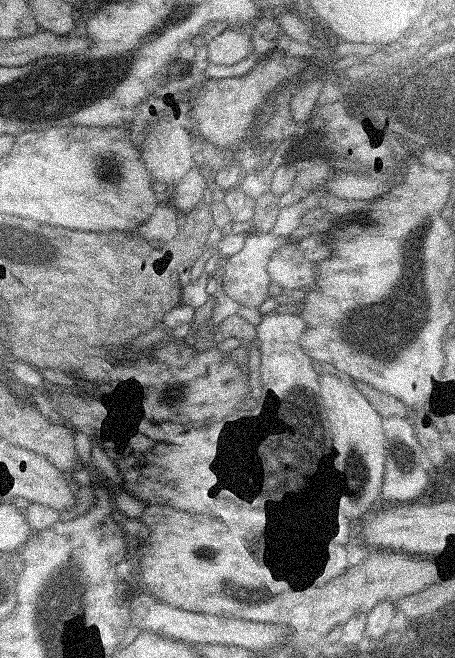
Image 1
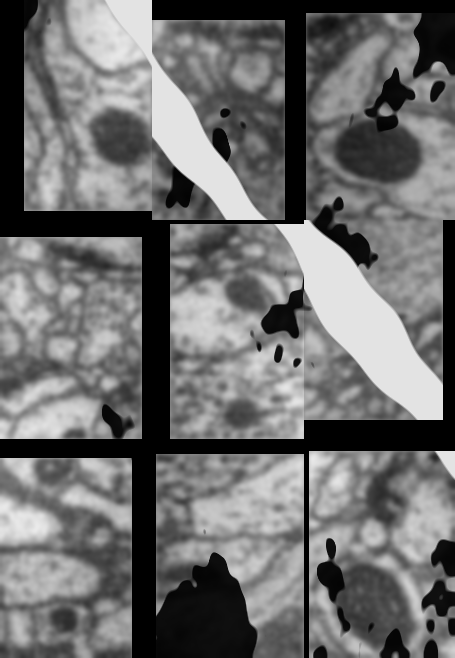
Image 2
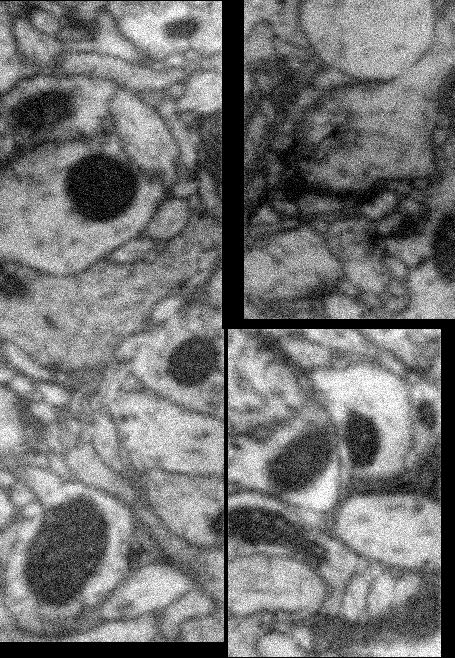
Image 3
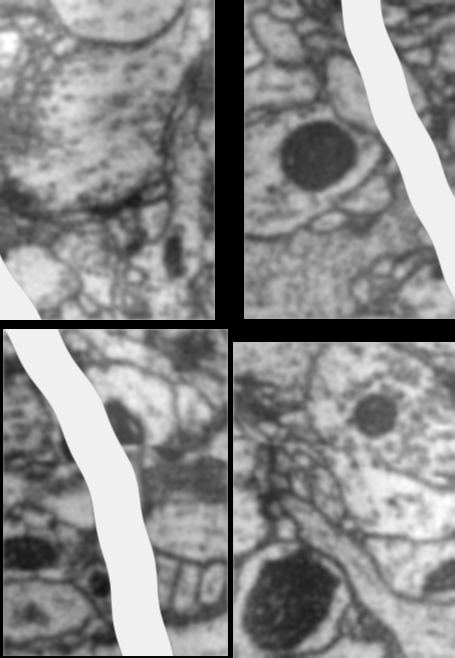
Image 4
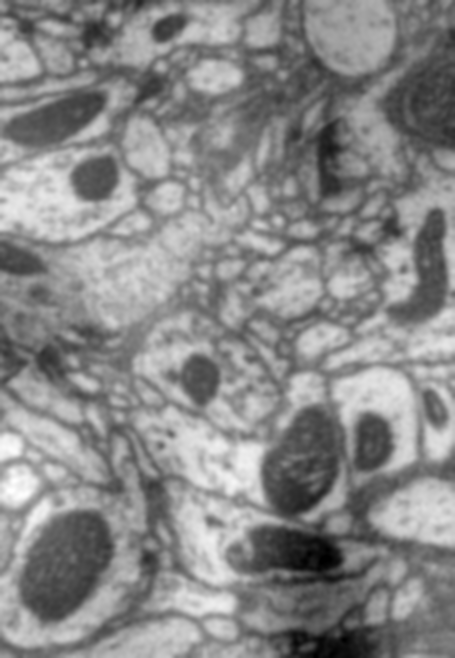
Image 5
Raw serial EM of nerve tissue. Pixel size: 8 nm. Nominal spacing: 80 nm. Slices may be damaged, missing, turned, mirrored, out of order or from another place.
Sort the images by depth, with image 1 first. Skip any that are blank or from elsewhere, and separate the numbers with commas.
1, 5, 3, 4, 2

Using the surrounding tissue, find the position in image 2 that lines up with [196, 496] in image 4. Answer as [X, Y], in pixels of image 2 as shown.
[15, 541]

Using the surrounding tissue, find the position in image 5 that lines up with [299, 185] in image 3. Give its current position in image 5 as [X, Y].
[297, 207]

